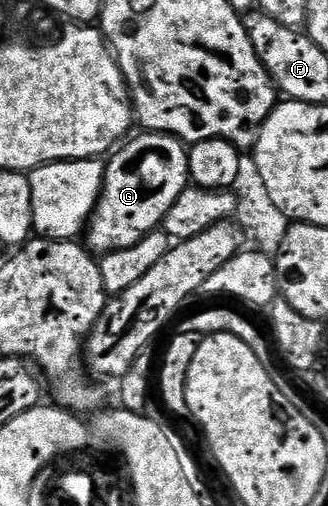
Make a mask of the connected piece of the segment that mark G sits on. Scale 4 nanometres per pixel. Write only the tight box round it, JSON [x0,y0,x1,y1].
[85,132,190,256]

